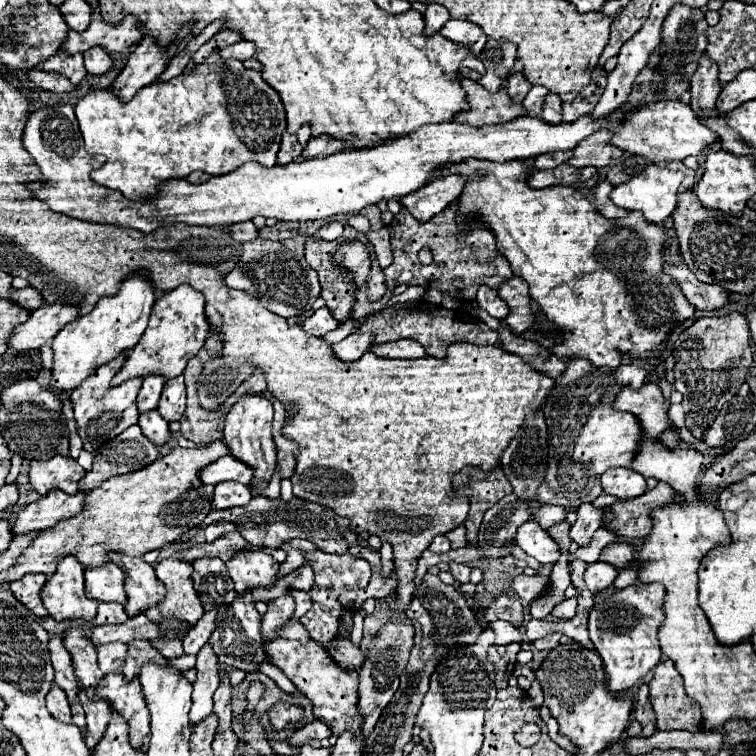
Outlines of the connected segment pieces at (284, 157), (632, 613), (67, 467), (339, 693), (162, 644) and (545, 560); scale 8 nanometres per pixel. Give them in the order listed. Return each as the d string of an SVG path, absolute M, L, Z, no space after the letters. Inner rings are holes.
M284 132L280 142L280 152L278 152L278 164L292 162L296 156L300 156L300 152L302 152L302 144L296 140L296 134Z
M640 582L624 590L618 590L606 602L592 608L588 620L590 640L604 660L604 668L608 674L608 688L612 692L624 692L632 688L660 662L662 652L656 632L658 626L662 624L662 596L664 596L662 584Z
M54 456L46 462L32 460L30 462L30 484L34 490L44 496L50 490L62 490L66 494L78 492L78 480L86 474L86 470L70 456Z
M290 618L282 628L278 628L278 634L280 634L278 638L264 644L264 650L266 650L268 658L292 680L292 684L312 700L314 716L318 720L324 720L332 728L332 734L336 734L336 736L340 736L346 728L352 728L352 732L358 732L358 728L360 728L360 716L358 716L358 710L356 710L356 704L358 704L358 694L356 694L358 672L352 672L352 670L338 666L334 662L334 658L328 654L328 650L320 642L312 640L312 636L308 634L306 626L300 620Z
M154 640L152 642L166 658L178 658L184 654L182 640Z
M528 520L518 528L514 542L540 564L554 564L554 560L558 560L558 544L554 544L548 532L542 530L534 520Z

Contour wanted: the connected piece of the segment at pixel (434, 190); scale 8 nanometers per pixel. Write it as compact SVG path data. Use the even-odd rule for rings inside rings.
M448 174L434 184L426 184L426 188L412 192L410 196L404 196L400 202L412 212L416 220L430 220L438 212L442 212L450 202L458 200L466 184L466 176L462 174Z

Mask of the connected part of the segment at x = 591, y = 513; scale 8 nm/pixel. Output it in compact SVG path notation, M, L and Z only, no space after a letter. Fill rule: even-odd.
M580 504L576 514L576 522L570 530L570 538L578 544L578 546L586 546L592 538L592 534L602 526L602 512L604 508L596 508L592 504Z

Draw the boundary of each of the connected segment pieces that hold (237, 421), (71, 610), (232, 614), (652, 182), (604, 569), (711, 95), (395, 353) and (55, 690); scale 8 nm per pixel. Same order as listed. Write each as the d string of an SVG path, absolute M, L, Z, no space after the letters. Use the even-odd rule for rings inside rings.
M244 394L226 414L224 442L238 460L246 462L254 470L254 486L264 486L276 466L276 446L272 440L272 402L264 394Z
M64 556L58 562L56 572L46 580L40 590L40 598L54 620L84 618L92 620L96 616L98 600L84 596L84 566L74 556Z
M250 592L238 594L230 606L218 608L216 628L214 628L208 642L212 644L220 662L224 662L228 666L236 666L244 672L254 672L256 670L256 662L262 662L266 658L266 654L262 650L260 620L262 620L262 616L256 612L256 608L252 608L252 594Z
M650 164L642 170L642 174L634 176L632 180L616 186L610 192L610 200L626 210L640 210L644 214L646 220L654 222L654 224L662 224L676 208L678 202L678 186L682 184L684 174L682 172L674 172L668 170L664 164Z
M596 562L596 564L590 564L586 568L584 582L586 582L586 586L588 586L590 592L598 594L598 592L606 590L608 586L612 586L614 580L616 580L616 576L618 576L618 572L616 572L614 566L610 566L606 562Z
M704 54L698 70L692 76L692 88L690 88L692 110L696 114L700 114L702 110L718 112L716 100L718 100L720 90L722 90L722 86L718 82L718 66Z
M398 340L398 342L386 342L372 346L372 352L380 358L420 358L424 352L422 344L416 340Z
M56 684L50 688L50 692L46 696L46 708L50 710L50 714L54 718L58 718L62 722L72 722L72 714L70 714L70 706L68 706L66 694Z

